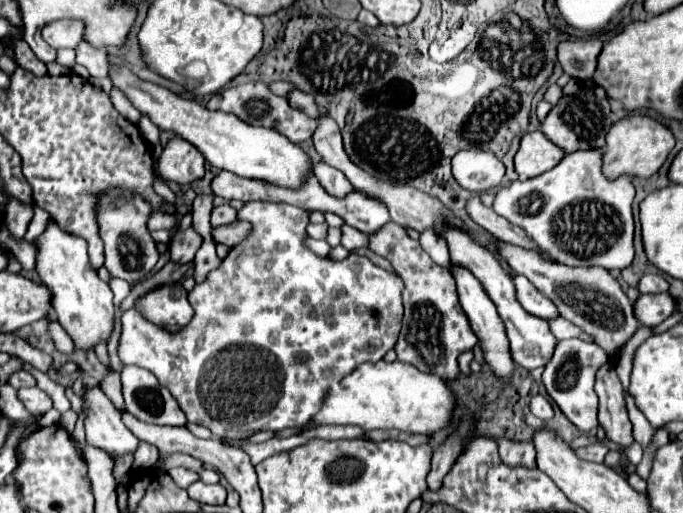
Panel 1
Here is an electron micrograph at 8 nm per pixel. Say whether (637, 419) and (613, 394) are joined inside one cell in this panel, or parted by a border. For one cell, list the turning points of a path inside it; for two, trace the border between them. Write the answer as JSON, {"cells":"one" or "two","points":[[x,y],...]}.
{"cells":"two","points":[[627,394],[625,398],[626,409],[628,410],[629,420],[633,425],[634,441]]}

